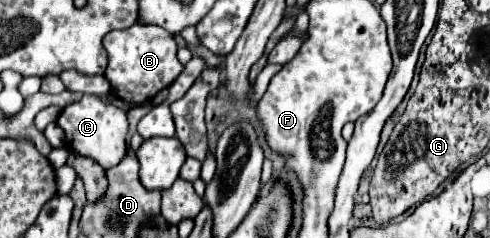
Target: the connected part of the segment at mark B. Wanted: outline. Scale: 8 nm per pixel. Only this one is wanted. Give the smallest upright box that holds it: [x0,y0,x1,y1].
[104,23,184,105]

